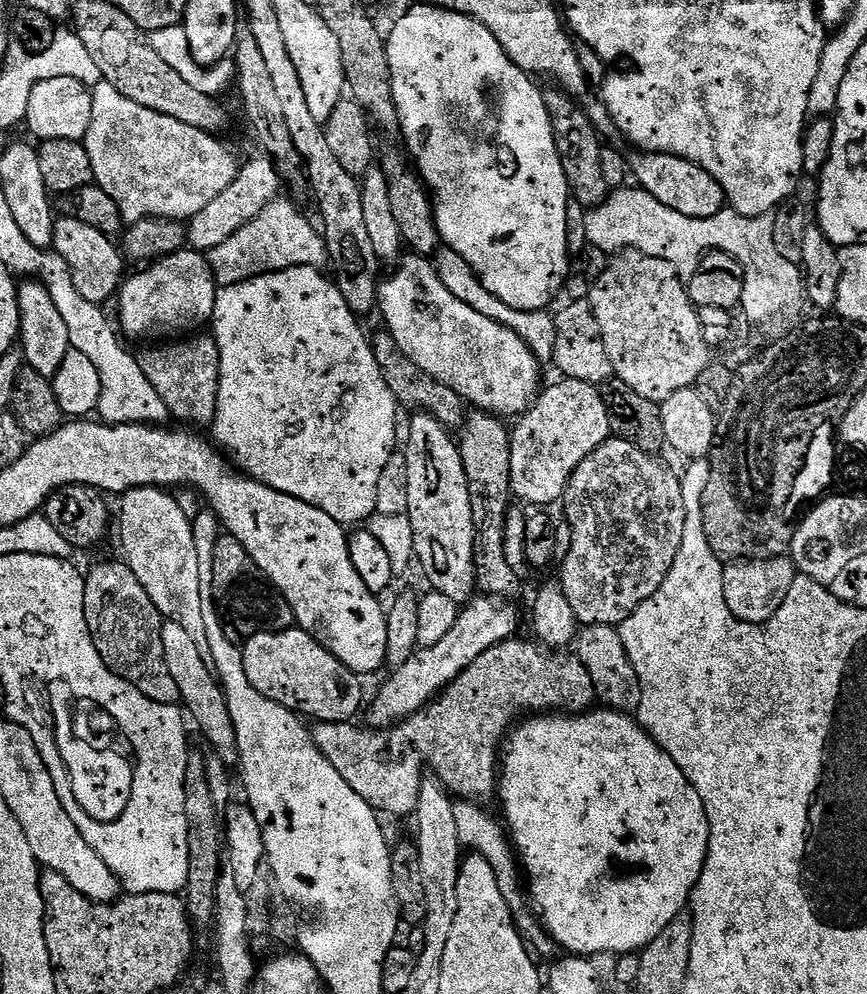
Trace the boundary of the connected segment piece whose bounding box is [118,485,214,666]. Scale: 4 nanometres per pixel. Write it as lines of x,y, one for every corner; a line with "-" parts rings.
155,485
132,488
121,500
122,514
118,516
118,524
120,520
120,538
128,567
134,570
135,577
165,619
185,627
198,650
206,656
206,664
213,666
203,620
201,570
191,517
185,514
171,493

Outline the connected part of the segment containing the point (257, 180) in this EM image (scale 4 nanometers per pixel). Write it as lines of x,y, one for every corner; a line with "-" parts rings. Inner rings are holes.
260,154
257,160
245,163
234,182
230,182
230,186
226,186
226,190
222,190
222,194
218,194
218,198
210,202
210,206
198,210
198,214
192,216
187,225
187,247
205,254
214,250
214,246
219,246
221,242
226,242
226,238
238,234
238,230
242,230
246,222
254,222
254,218
258,218
258,214
262,214
262,210
266,210
266,206
270,206
281,195
280,188
282,189
282,173
267,155

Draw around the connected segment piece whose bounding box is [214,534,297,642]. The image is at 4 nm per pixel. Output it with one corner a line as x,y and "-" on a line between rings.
227,534
217,538
214,546
214,586
224,631
237,641
248,640
254,634
284,632
297,627
290,602
286,602
286,598
268,583
264,571
256,565
254,558
250,558
238,538

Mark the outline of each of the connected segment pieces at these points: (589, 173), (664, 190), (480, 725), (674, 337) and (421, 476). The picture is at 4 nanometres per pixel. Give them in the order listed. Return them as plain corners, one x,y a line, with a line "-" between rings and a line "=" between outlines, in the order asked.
563,90
544,92
544,101
552,119
554,138
558,146
558,154
562,168
568,179
571,199
574,199
584,209
596,208
607,198
610,191
606,182
606,174
602,170
602,137
583,107
573,97
=
636,150
628,156
628,166
639,187
654,194
654,198
658,198
662,206
670,206
670,210
686,214
686,218
714,218
714,214
725,211
726,197
722,186
713,176
706,174
702,166
686,158
678,158
674,154
=
520,639
503,640
474,658
474,662
470,662
470,666
466,666
466,670
462,670
462,674
458,674
458,678
454,678
454,682
428,707
393,727
373,730
371,727
359,728
356,722
320,722
311,729
312,737
322,754
326,754
330,764
338,770
338,774
350,782
354,794
363,798
377,813
389,812
392,816
408,817
415,813
420,787
426,779
424,764
429,764
436,771
433,773
453,797
487,802
491,796
493,799
498,788
498,761
502,756
502,745
517,721
529,714
583,714
597,703
594,678
579,655
572,653
571,656
571,651
553,650
543,643
531,644
528,640
=
636,248
615,253
609,259
606,274
591,285
590,303
606,342
606,354
610,354
615,379
661,405
670,394
693,387
702,370
713,363
714,352
702,338
705,321
687,291
656,292
656,268
658,261
=
417,411
416,416
408,424
408,445
402,448
402,455
406,458
408,469
410,470
410,506
408,507
408,517
410,518
410,526
414,526
414,550
416,551
416,560
418,564
424,567
424,576
429,580
431,591
446,594
446,598
450,598
458,606
464,606
473,599
476,587
476,527
474,526
474,514
470,506
470,486
468,485
468,475
464,469
462,462
462,454
460,453
460,445
452,436
453,433
444,427
442,422
438,422
438,418
434,418
428,412

